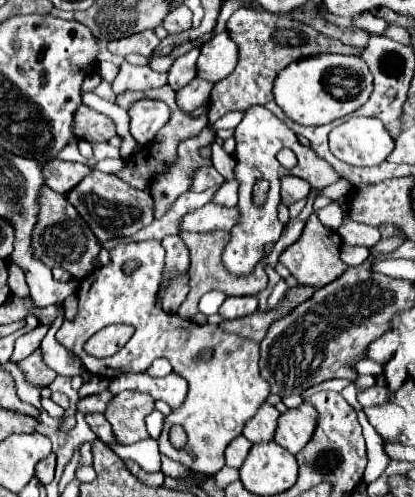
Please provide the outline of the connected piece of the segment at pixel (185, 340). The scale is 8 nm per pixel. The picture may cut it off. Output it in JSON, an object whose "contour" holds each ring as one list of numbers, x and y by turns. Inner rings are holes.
{"contour":[[144,240,144,242,122,242,118,246,114,246,110,250,110,264,108,266,102,266,102,268,96,268,90,276,86,276,82,282,80,282,80,288,78,288,78,314,74,320,64,320,60,330,56,332,56,340,70,348,84,364,84,368,90,372,90,374,96,374,96,376,110,376,112,368,118,368,118,370,124,370,124,372,146,372,146,368,152,364,154,358,168,358,174,372,180,374,182,378,188,380,190,384,190,390,188,390,186,400,180,408,172,410,170,416,164,418,164,428,160,432,160,438,158,438,158,444,160,444,160,454,162,456,168,456,170,460,176,460,180,462,182,466,186,468,192,468,192,470,200,470,200,472,206,472,210,476,214,476,222,466,224,466,224,450,226,446,238,438,242,434,242,428,246,426,246,422,256,414,258,406,266,400,266,396,270,394,270,386,268,382,260,376,260,368,258,368,258,344,252,342,252,340,246,340,242,336,236,336,236,334,228,334,224,330,220,330,218,326,214,324,204,324,204,326,198,326,194,322,188,322,188,320,182,320,178,318,176,314,166,314,162,308,156,306,156,292,160,288,160,274,162,274,162,268,164,268,164,248,158,240],[128,260,136,260,138,262,138,268,132,270,130,274,126,274,122,270,122,266,128,262],[112,322,122,322,122,324,130,324,134,326,134,336,124,344,122,350,118,350,114,356,110,358,94,358,90,354,84,352,84,344,88,342,88,338,92,334,96,334,98,330,102,330,104,326,110,326],[204,348,210,348,214,350,214,356,212,360,208,362,194,362,194,356,204,350],[174,424,182,424,182,428,186,430,186,436,188,436,188,444,186,448,182,450,174,450,170,440,168,440,168,432]]}

